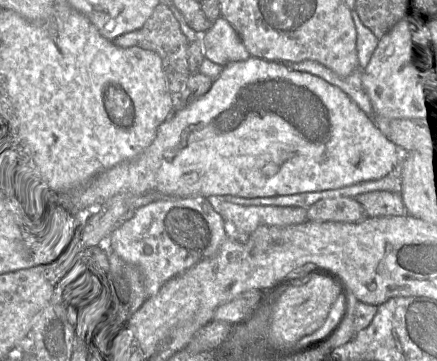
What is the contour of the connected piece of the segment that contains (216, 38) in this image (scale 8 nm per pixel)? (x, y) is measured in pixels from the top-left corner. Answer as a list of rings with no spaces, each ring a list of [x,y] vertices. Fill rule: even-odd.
[[[219,17],[202,38],[204,57],[225,66],[251,57],[234,27]]]

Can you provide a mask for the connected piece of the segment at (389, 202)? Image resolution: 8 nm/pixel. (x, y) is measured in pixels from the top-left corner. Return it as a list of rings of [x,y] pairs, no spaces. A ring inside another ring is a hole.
[[[375,191],[353,197],[365,209],[368,218],[394,217],[407,214],[400,193]]]

